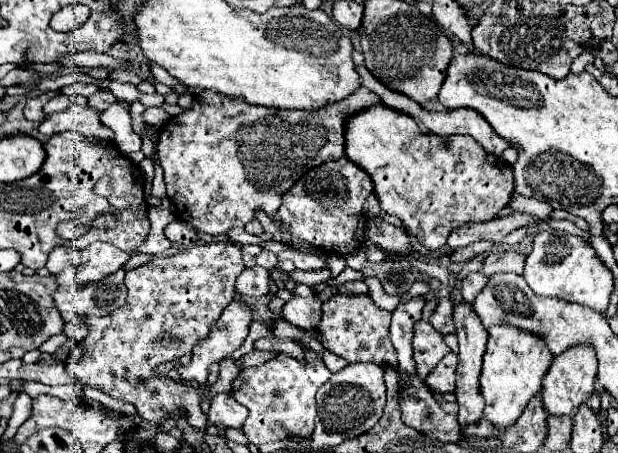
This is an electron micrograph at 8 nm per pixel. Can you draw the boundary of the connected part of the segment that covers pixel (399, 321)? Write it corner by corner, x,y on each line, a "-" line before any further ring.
417,296
405,304
399,304
397,310
393,312
391,342
397,350
399,376
403,376
403,380
411,380
411,376
415,376
415,358
413,358
413,348
411,348
411,336
413,336
413,324
417,320
421,320
423,304
425,304
425,300
421,300

